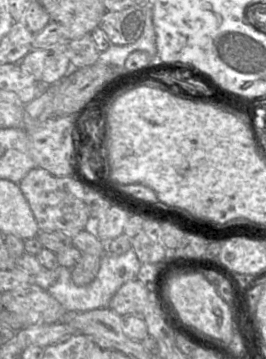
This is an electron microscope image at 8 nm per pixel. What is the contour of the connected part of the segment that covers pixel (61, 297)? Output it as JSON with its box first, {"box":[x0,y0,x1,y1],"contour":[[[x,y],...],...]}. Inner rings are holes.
{"box":[33,249,141,313],"contour":[[[133,249],[122,255],[105,253],[101,256],[97,276],[85,286],[76,285],[72,280],[71,270],[64,266],[59,266],[56,269],[42,269],[42,271],[33,276],[33,283],[54,297],[67,313],[109,308],[109,303],[119,288],[126,282],[137,278],[141,265]]]}

